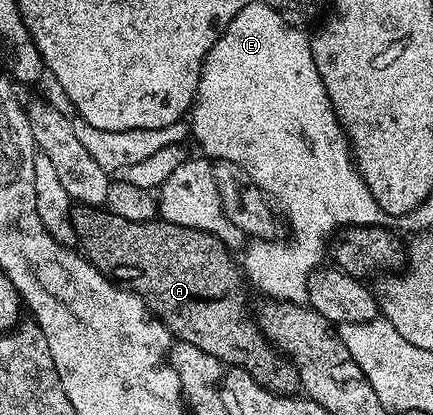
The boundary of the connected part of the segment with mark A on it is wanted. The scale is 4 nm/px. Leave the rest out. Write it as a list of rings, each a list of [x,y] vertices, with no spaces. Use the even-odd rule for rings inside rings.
[[[76,204],[75,207],[73,207],[72,225],[74,226],[74,234],[78,241],[79,251],[83,253],[87,260],[92,263],[98,271],[111,277],[113,281],[131,288],[133,292],[137,292],[137,294],[144,299],[144,303],[147,304],[149,313],[151,313],[155,319],[162,321],[179,343],[189,343],[191,346],[196,346],[198,349],[212,354],[214,358],[220,359],[224,364],[230,364],[233,368],[246,370],[246,374],[250,374],[254,378],[254,382],[258,382],[266,390],[270,390],[279,396],[295,396],[301,391],[300,372],[298,369],[292,365],[291,360],[289,360],[287,356],[277,352],[276,349],[269,344],[267,335],[262,331],[261,325],[259,323],[255,324],[255,322],[252,321],[251,314],[248,313],[248,292],[250,293],[250,288],[246,283],[246,277],[241,265],[238,263],[237,257],[235,260],[235,258],[232,257],[235,255],[233,255],[227,245],[215,237],[214,234],[204,233],[202,230],[190,229],[187,226],[174,225],[172,222],[161,218],[147,220],[146,222],[130,222],[126,218],[118,218],[118,214],[109,212],[107,207],[93,206],[90,204]]]

